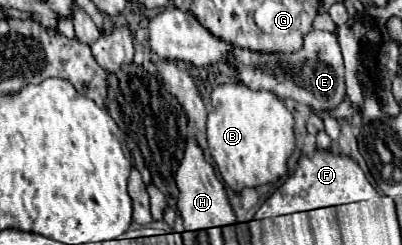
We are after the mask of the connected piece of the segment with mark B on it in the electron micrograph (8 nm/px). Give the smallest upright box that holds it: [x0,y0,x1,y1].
[207,83,295,193]

